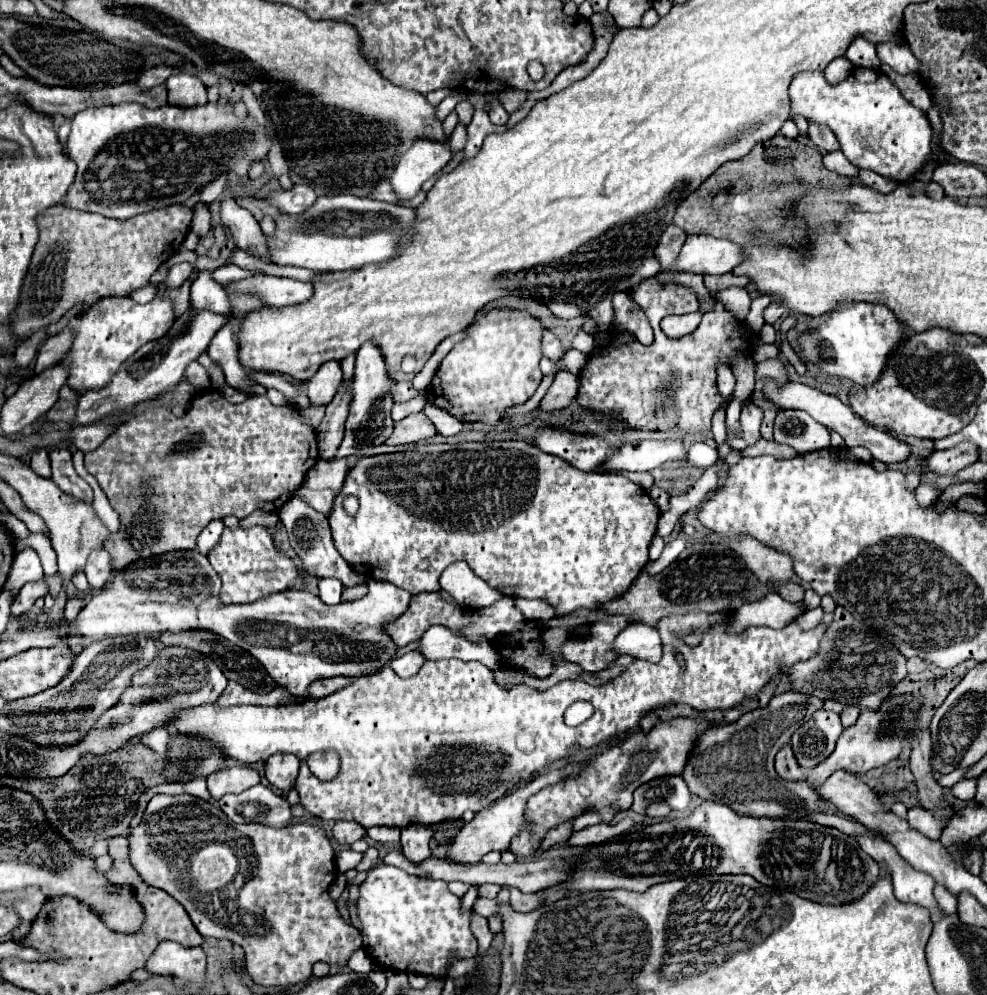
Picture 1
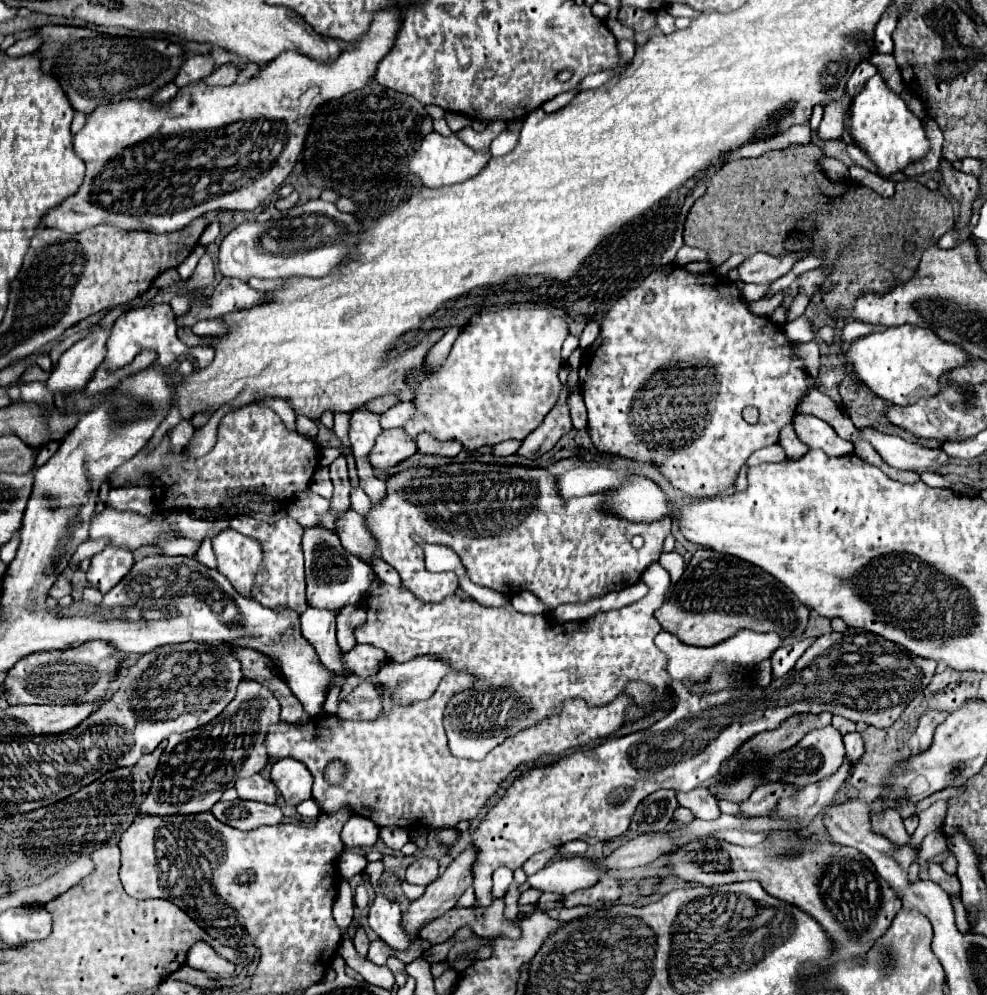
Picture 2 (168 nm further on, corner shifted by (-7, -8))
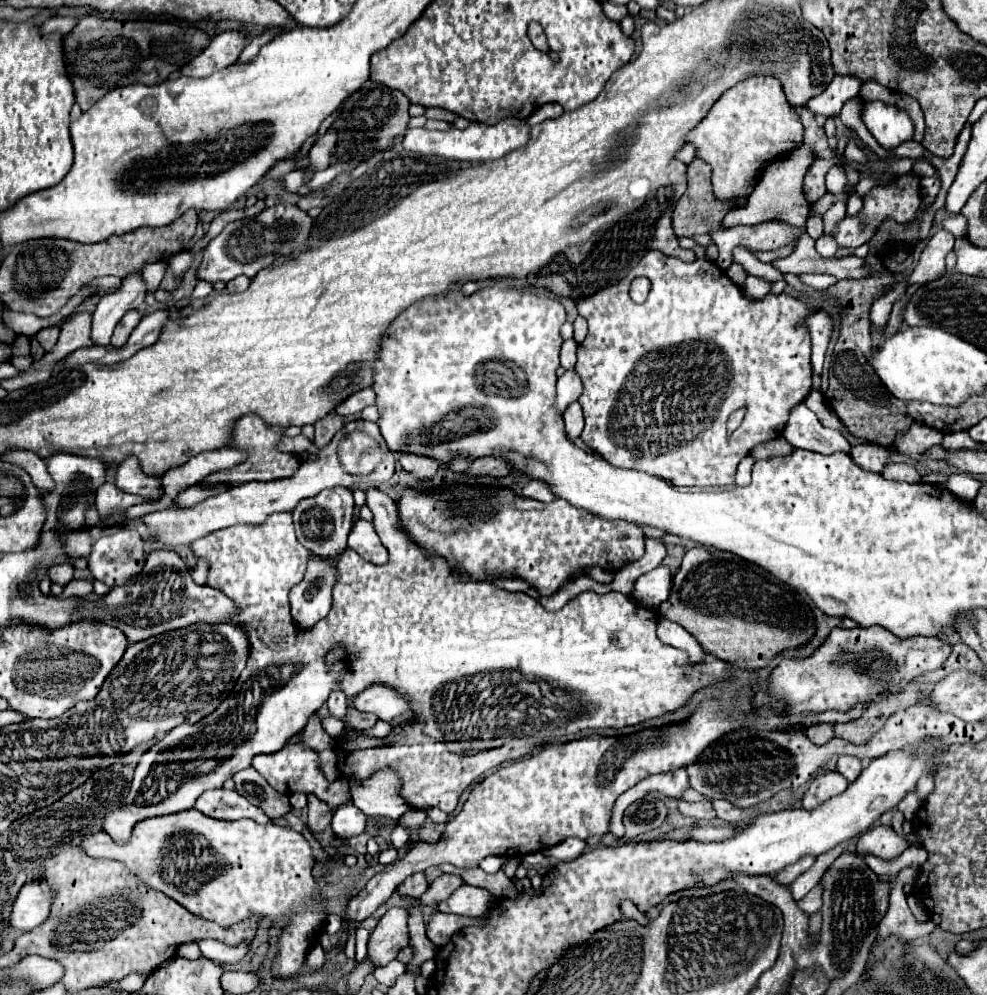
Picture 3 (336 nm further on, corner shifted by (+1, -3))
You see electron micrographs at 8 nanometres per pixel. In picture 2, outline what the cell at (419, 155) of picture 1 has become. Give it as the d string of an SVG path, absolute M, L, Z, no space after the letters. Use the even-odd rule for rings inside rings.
M431 132L425 136L423 144L415 152L415 156L411 158L409 170L415 178L419 178L419 182L423 186L441 188L441 186L463 182L463 180L475 176L483 168L483 164L487 164L487 162L489 162L487 152L473 152L467 144L461 142L461 138L455 132L451 136L441 136L437 132Z

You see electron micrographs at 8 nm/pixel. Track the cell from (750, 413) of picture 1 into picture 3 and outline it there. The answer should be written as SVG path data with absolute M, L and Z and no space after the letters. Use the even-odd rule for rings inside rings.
M647 251L643 259L629 271L629 275L605 289L599 289L597 293L579 299L577 301L577 313L587 319L589 323L589 333L585 341L577 349L577 365L575 371L583 379L583 393L579 397L579 403L583 407L583 417L585 417L585 429L581 433L581 439L585 445L589 445L595 453L599 453L605 461L609 461L615 467L623 469L639 469L651 475L661 475L665 481L671 485L679 487L723 487L723 485L733 485L735 483L735 471L739 461L751 453L751 449L759 443L771 441L781 437L785 423L789 419L789 413L795 405L803 403L803 399L811 393L811 337L809 329L805 325L805 319L813 315L817 309L791 297L785 293L779 295L765 295L763 299L751 299L743 293L739 285L735 285L723 269L719 269L713 261L709 259L695 259L691 263L667 257L659 251ZM635 277L647 277L651 281L651 291L645 303L637 305L629 297L629 285ZM745 409L745 419L743 423L729 433L727 431L727 419L733 411Z

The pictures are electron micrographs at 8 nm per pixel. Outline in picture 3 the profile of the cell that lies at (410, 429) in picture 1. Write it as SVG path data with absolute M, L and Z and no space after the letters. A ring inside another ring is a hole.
M369 423L369 431L375 431L375 439L381 447L383 453L383 461L379 463L379 467L367 475L367 477L359 477L359 475L349 475L343 471L339 457L337 457L337 441L339 435L333 437L333 441L329 445L325 445L323 449L317 451L317 459L315 461L305 461L299 465L299 471L295 471L291 477L285 479L277 479L277 481L269 481L269 483L259 483L259 481L251 481L251 483L241 483L235 485L231 489L227 489L221 495L209 497L193 507L185 507L185 509L165 509L165 511L155 511L143 517L143 523L149 531L157 533L157 541L163 545L191 545L195 539L201 539L217 529L225 529L237 523L251 523L251 525L259 525L263 523L271 513L279 513L279 511L293 511L295 505L301 499L307 497L315 497L325 489L333 489L337 485L347 487L347 489L361 489L367 491L373 485L381 485L387 483L393 473L395 473L395 461L397 455L391 455L391 451L387 449L379 429L375 423Z

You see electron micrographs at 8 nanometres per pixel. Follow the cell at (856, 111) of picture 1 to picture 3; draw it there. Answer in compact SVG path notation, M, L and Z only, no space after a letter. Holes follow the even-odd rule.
M881 101L863 103L863 121L871 135L887 151L907 139L913 139L911 117L895 105L887 105Z

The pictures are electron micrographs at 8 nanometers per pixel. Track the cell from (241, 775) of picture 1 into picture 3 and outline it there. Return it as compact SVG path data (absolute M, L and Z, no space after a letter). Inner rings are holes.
M253 767L239 771L233 779L239 795L243 795L255 807L261 807L269 819L279 819L291 811L289 797L271 789Z

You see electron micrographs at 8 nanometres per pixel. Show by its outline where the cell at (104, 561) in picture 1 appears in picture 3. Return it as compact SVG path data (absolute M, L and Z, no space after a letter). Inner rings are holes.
M121 529L95 543L89 557L89 571L97 581L115 587L133 581L143 571L145 559L147 553L141 535L135 529Z

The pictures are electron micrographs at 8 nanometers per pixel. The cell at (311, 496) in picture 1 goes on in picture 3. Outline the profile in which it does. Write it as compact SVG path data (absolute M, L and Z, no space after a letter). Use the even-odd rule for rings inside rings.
M355 521L349 535L349 547L371 563L383 565L387 561L387 549L383 547L383 543L379 543L379 535L369 521Z

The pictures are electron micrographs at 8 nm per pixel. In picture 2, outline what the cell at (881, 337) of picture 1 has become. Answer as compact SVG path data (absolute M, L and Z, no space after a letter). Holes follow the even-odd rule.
M901 324L889 326L881 332L871 332L867 336L851 342L849 350L843 352L847 368L865 384L873 394L891 404L913 404L919 396L931 396L939 388L939 376L959 364L965 364L967 352L959 346L947 344L935 336L933 330Z

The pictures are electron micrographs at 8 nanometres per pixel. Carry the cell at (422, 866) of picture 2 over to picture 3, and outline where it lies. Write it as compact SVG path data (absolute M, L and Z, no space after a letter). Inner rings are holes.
M415 873L415 875L407 877L407 879L397 887L397 891L399 891L401 897L407 897L407 899L419 899L419 897L427 891L425 875L423 875L423 873Z

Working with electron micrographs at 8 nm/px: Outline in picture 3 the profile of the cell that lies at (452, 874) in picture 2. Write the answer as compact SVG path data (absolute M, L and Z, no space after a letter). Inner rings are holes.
M389 909L385 917L377 923L375 931L367 943L367 959L377 967L385 967L389 961L397 957L397 953L409 945L409 929L407 929L407 913L405 909Z

